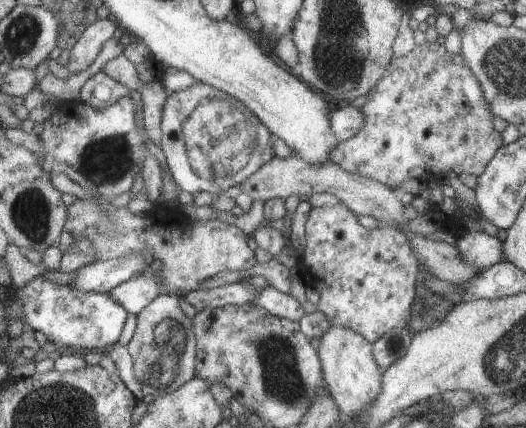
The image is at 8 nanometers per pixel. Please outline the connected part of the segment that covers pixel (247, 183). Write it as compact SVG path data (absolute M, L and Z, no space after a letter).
M293 153L285 158L277 158L273 156L271 161L264 163L257 168L243 183L239 185L242 192L251 197L252 201L259 199L260 201L267 201L271 198L287 199L290 195L307 195L314 193L328 193L334 195L341 204L343 204L351 213L356 216L369 216L382 224L387 224L398 228L402 225L407 225L407 219L403 215L403 205L396 197L396 191L392 191L390 187L379 183L374 179L355 175L343 171L337 167L333 162L327 163L305 163L303 159L299 159Z

